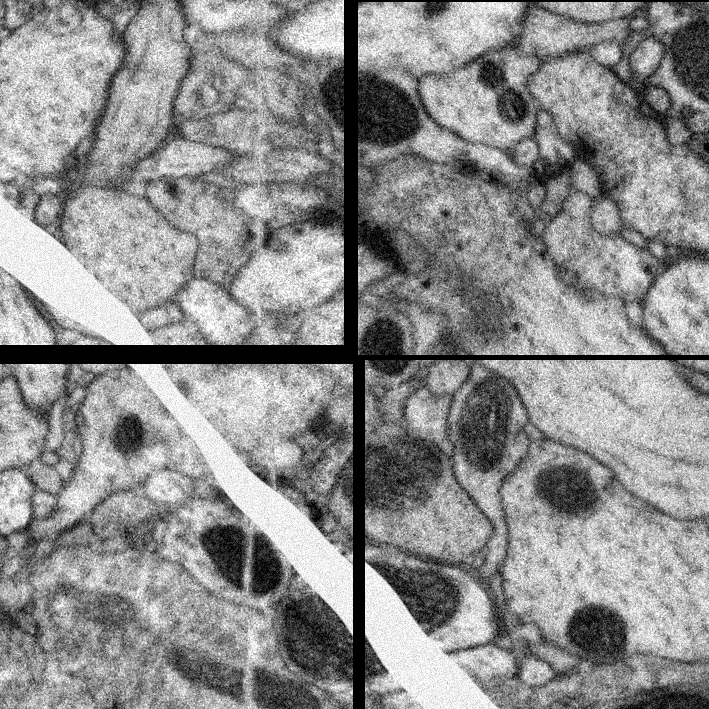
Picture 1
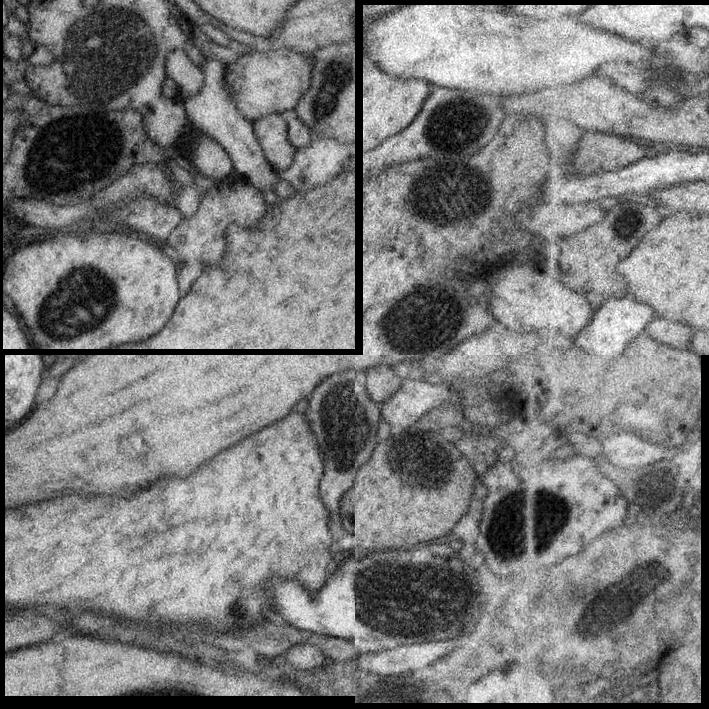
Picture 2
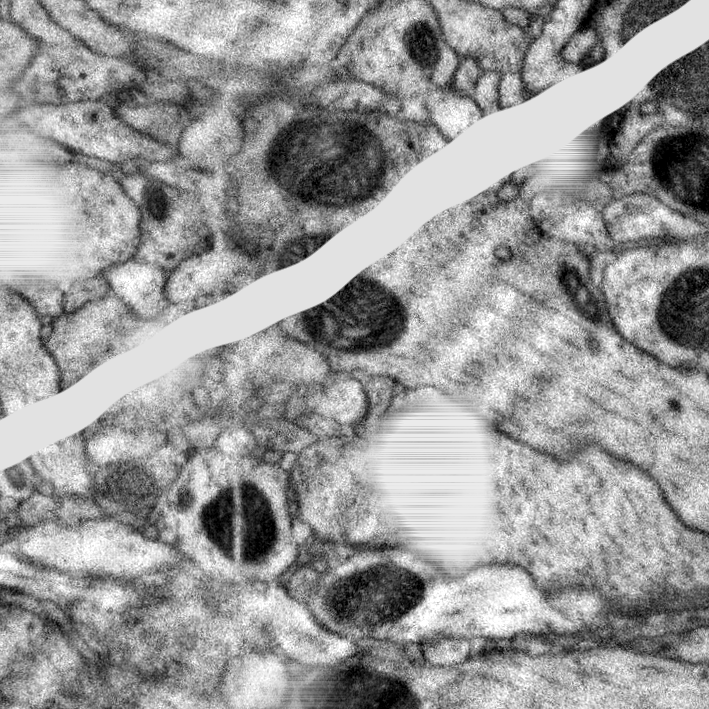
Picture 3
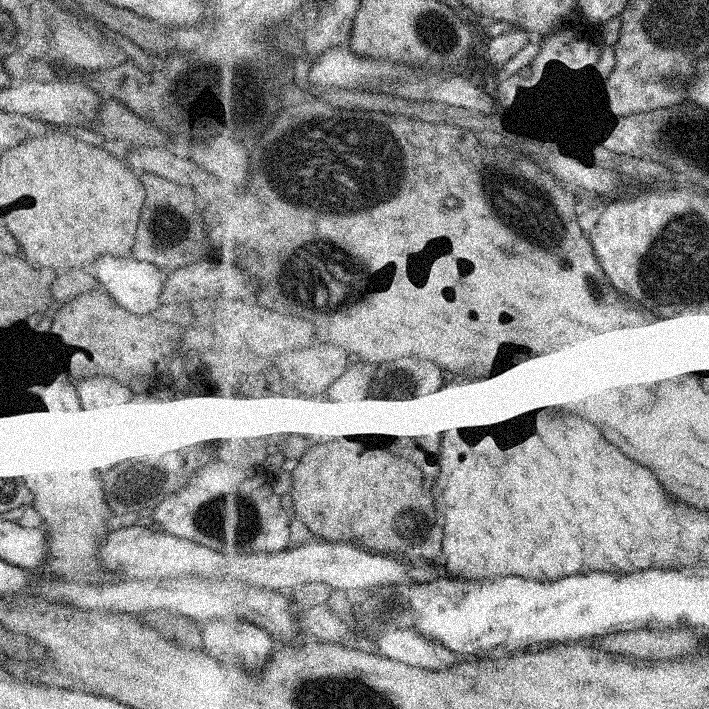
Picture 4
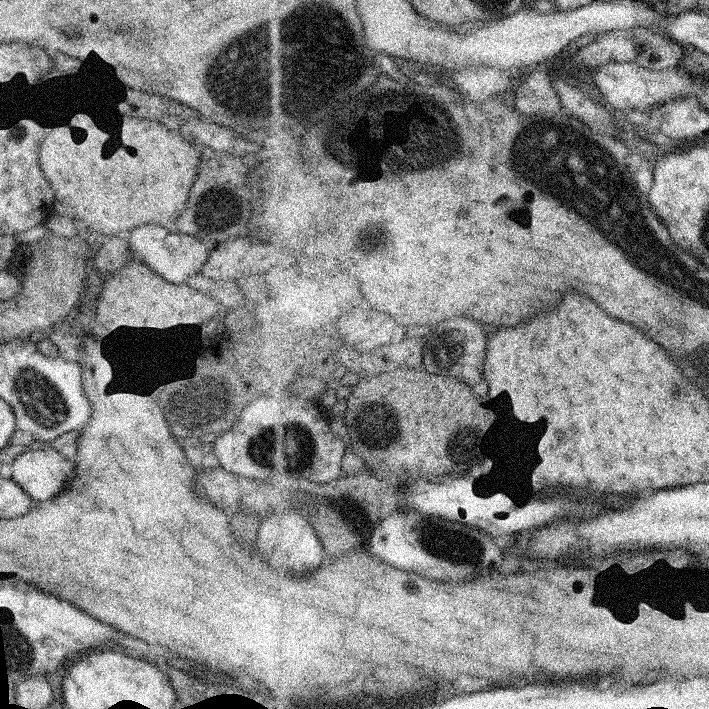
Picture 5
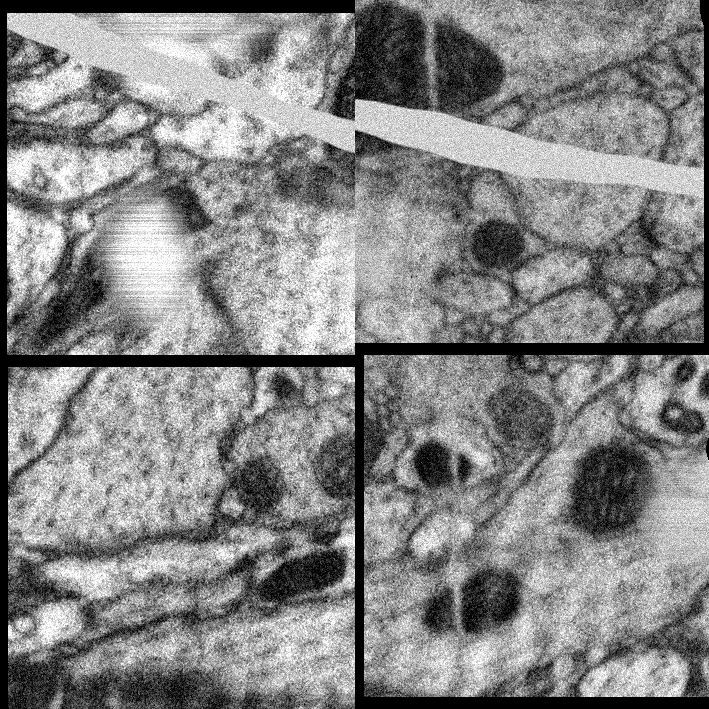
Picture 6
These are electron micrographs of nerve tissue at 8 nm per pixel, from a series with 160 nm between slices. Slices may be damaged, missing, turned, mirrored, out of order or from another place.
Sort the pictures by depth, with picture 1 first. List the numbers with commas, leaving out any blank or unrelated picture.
1, 2, 3, 4, 5, 6

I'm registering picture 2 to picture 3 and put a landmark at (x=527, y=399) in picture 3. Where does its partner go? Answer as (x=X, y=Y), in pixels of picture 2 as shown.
(x=255, y=382)

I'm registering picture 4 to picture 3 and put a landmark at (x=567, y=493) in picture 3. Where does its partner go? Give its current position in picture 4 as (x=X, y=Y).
(x=559, y=496)

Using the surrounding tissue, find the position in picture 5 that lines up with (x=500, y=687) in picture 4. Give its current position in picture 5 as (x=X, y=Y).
(x=550, y=614)

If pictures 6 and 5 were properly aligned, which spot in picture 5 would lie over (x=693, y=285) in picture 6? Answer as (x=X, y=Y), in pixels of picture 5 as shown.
(x=16, y=279)

